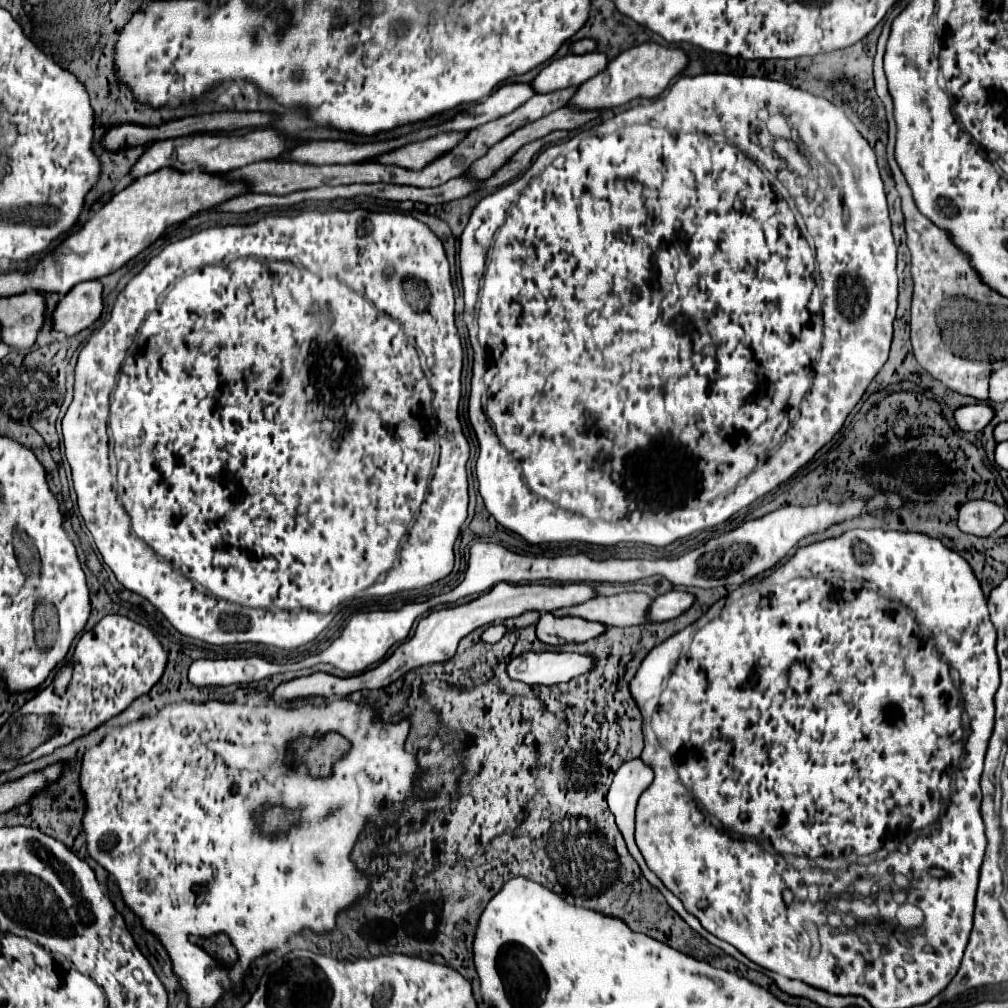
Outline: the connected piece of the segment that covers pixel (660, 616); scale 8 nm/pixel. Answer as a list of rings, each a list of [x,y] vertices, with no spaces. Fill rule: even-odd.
[[[669,591],[665,595],[659,595],[653,601],[653,607],[649,609],[649,619],[653,621],[669,621],[685,613],[695,601],[695,595],[687,591]]]

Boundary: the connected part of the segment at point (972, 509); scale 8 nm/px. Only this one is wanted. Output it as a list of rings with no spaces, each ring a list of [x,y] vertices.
[[[969,501],[959,509],[959,529],[975,537],[989,537],[1005,521],[1003,509],[991,501]]]

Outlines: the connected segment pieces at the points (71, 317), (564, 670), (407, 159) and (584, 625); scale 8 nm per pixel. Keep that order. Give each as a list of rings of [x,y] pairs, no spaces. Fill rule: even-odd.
[[[83,281],[75,285],[63,301],[59,301],[53,321],[57,331],[65,331],[67,337],[93,325],[103,313],[103,285],[99,281]]]
[[[523,653],[507,665],[511,679],[527,685],[559,685],[587,675],[597,667],[593,655],[579,653]]]
[[[455,131],[445,133],[445,135],[435,135],[425,141],[415,141],[415,143],[407,143],[405,147],[397,147],[371,161],[381,163],[381,165],[397,165],[397,167],[403,167],[409,171],[421,171],[431,161],[439,159],[441,155],[445,155],[453,147],[457,147],[461,143],[461,139],[465,139],[465,137],[467,137],[467,133],[455,133]]]
[[[541,615],[537,623],[537,637],[547,645],[565,645],[565,643],[585,643],[603,635],[607,627],[603,623],[591,623],[577,617],[553,617]]]

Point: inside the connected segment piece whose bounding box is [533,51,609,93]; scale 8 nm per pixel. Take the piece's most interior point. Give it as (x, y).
(574, 69)

